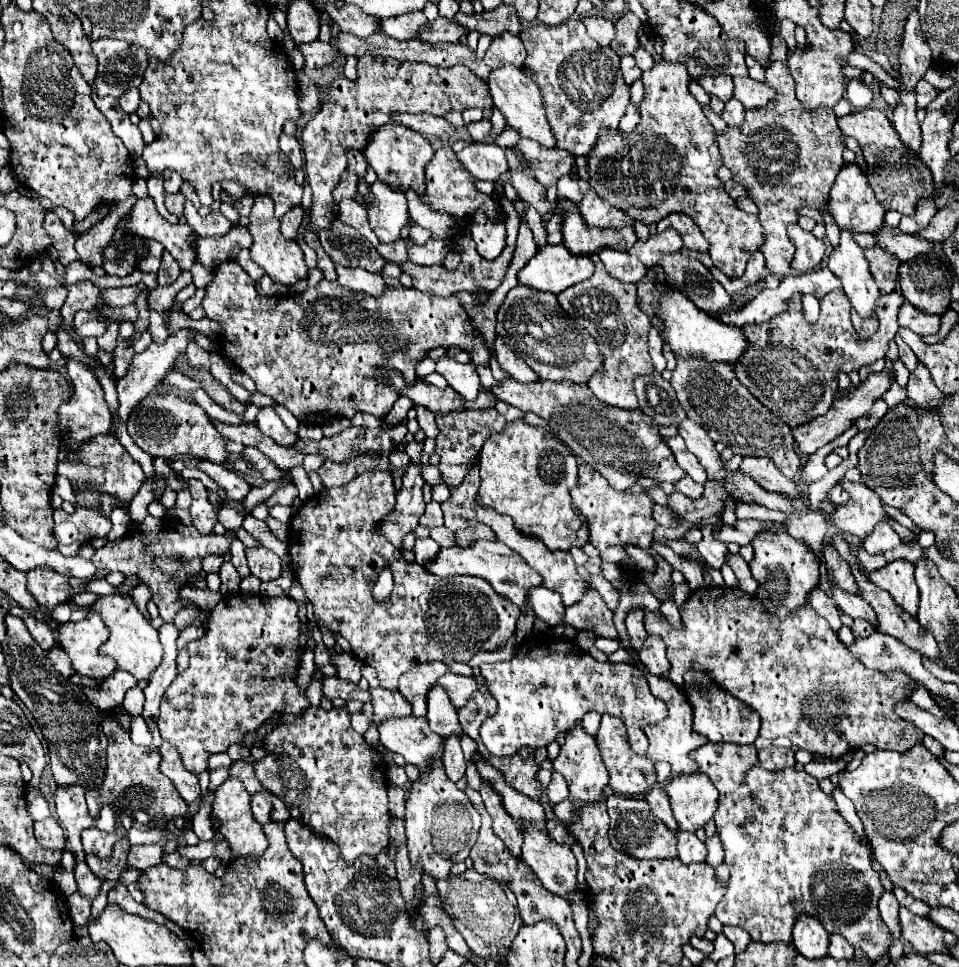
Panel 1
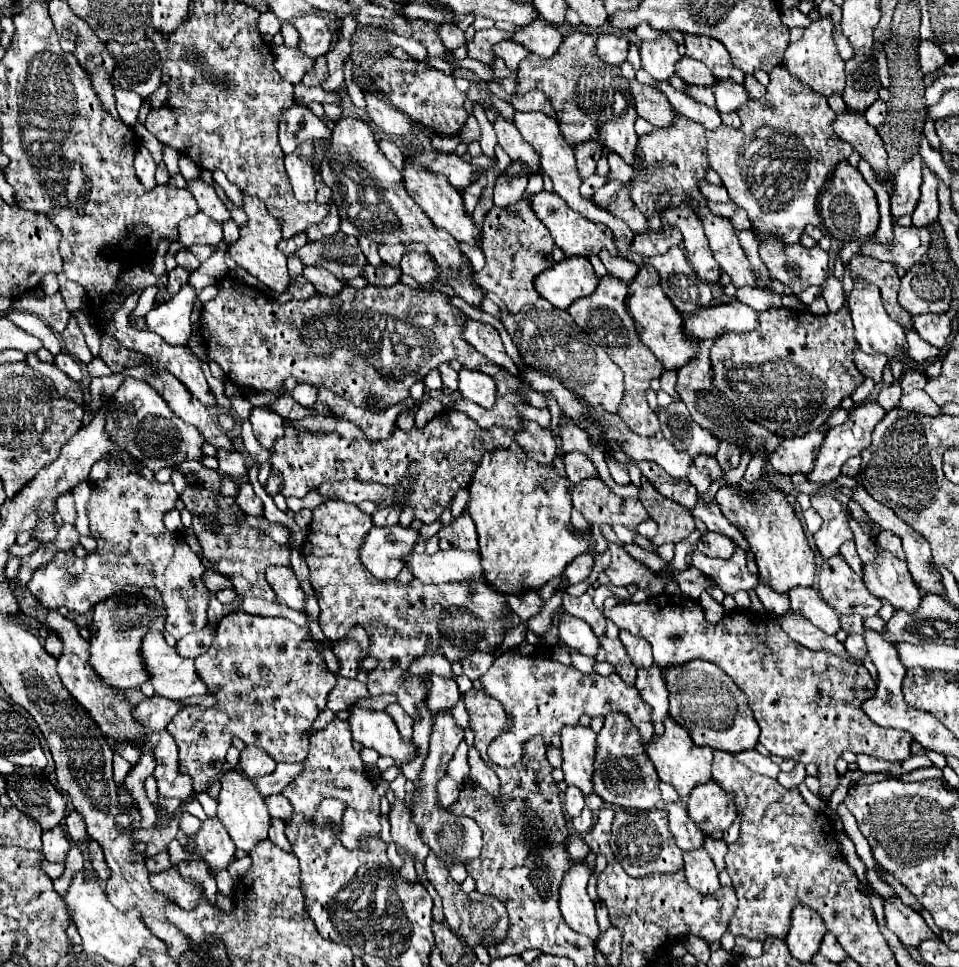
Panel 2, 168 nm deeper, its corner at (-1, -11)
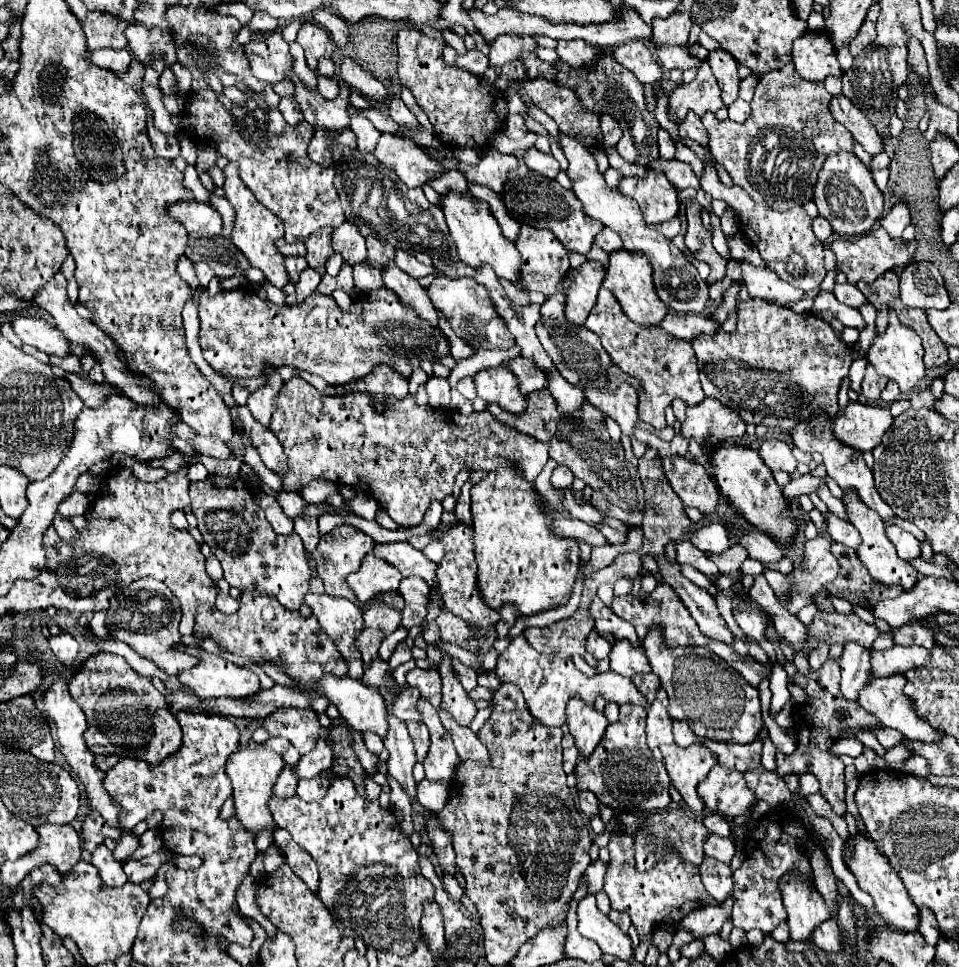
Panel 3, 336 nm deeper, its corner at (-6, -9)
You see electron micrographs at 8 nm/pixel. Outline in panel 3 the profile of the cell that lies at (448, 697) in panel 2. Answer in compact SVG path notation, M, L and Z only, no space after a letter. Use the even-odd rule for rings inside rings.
M414 668L406 674L406 682L408 686L414 686L422 692L422 698L428 700L432 706L440 706L442 702L442 682L440 682L440 674L436 670L420 670Z

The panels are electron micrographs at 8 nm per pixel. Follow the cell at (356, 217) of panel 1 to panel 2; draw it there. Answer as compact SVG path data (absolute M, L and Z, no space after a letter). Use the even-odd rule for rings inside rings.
M359 236L359 246L363 250L363 254L367 256L367 262L375 264L375 266L381 266L381 258L377 254L377 244L365 236Z

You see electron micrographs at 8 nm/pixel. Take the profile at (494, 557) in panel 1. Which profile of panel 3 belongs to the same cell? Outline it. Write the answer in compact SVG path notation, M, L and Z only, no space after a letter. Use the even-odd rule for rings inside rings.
M390 542L390 544L376 544L374 556L390 562L394 568L400 570L404 578L420 576L428 584L436 580L438 564L428 560L420 550L410 546L410 542Z

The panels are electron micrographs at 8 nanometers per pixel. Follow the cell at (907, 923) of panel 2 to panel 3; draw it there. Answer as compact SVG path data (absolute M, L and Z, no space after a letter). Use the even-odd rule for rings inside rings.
M856 832L856 836L850 836L850 838L854 840L854 846L852 846L850 858L846 858L846 866L856 876L858 886L872 896L874 908L886 920L886 924L890 924L894 930L914 932L916 930L916 924L920 920L918 908L910 900L910 896L908 896L906 888L904 888L902 880L898 878L898 874L890 866L888 858L878 850L878 846L874 846L874 840L868 838L864 832Z

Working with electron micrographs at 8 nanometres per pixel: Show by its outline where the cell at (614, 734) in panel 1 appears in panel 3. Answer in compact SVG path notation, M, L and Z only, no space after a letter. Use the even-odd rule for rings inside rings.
M624 704L618 722L606 728L600 746L588 758L576 764L576 790L590 790L596 798L620 812L656 812L670 806L670 778L662 762L658 762L646 744L646 708Z

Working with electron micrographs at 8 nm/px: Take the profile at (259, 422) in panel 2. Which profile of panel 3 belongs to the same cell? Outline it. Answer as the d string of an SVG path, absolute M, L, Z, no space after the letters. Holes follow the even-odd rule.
M266 366L266 384L260 386L258 390L254 390L250 396L248 396L248 402L246 406L250 408L250 412L254 414L254 418L262 424L262 426L268 426L270 424L270 418L272 418L272 410L274 410L274 396L278 394L278 390L282 388L284 380L280 378L280 374L272 372L272 368Z

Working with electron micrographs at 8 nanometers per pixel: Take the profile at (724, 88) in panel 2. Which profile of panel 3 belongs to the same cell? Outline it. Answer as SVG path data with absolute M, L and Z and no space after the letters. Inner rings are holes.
M702 60L702 66L698 68L698 76L690 84L684 84L670 94L668 118L672 122L682 122L690 110L702 116L706 110L716 112L722 106L724 104L720 98L720 86L712 76L710 64Z

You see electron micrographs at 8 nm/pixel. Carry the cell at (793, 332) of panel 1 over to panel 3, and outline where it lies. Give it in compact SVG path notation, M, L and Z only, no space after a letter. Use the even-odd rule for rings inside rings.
M750 298L738 304L736 314L736 330L724 332L722 328L710 334L700 334L698 338L690 340L698 370L700 382L706 396L712 396L726 404L728 408L736 410L746 424L766 424L772 428L794 428L800 420L810 420L816 410L828 412L828 416L836 416L838 412L838 390L844 376L856 358L865 358L866 354L855 350L853 345L840 342L840 334L830 328L828 322L816 318L810 312L794 314L790 308L772 306L760 298Z

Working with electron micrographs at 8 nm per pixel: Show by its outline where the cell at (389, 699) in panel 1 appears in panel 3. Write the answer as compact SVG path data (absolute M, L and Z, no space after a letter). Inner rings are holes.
M406 722L406 726L408 726L408 732L410 732L412 742L414 742L417 762L422 763L427 757L428 748L430 748L428 728L422 722Z

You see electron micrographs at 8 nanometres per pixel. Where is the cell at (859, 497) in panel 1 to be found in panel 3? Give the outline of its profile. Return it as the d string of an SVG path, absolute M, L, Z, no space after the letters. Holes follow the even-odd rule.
M830 534L816 536L805 543L804 560L790 574L792 590L786 602L786 610L790 614L798 614L800 608L810 604L814 596L836 578L838 562L830 554L830 544L832 544Z

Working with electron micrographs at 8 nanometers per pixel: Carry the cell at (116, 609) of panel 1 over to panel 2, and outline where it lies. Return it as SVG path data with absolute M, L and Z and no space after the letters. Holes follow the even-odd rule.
M147 632L141 640L141 656L143 656L143 666L149 674L149 682L155 688L155 694L171 698L171 700L181 700L181 698L189 698L189 696L203 696L207 694L205 684L201 682L201 678L195 672L193 660L189 658L181 658L175 650L175 646L169 646L163 638L161 632Z

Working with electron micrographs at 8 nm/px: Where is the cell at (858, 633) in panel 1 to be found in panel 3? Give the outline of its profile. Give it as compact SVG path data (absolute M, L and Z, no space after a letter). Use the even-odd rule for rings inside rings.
M846 644L844 654L840 658L840 692L846 700L856 700L858 692L868 684L870 680L870 652L866 648L860 648L856 644Z

